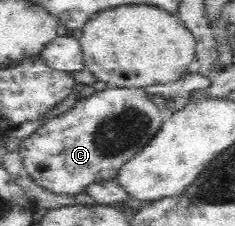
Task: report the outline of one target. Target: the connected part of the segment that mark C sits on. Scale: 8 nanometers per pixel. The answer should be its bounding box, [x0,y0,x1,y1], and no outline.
[18,86,163,195]

